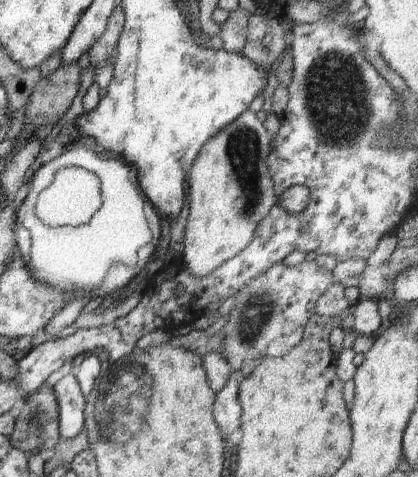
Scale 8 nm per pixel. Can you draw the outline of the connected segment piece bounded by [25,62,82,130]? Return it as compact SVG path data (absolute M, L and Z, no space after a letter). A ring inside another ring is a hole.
M77 62L61 64L47 77L40 77L25 106L26 120L38 130L48 121L58 122L78 94L81 71Z

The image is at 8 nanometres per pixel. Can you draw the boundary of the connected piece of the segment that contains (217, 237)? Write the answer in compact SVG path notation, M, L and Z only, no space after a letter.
M248 109L227 127L211 136L189 168L186 178L189 184L189 216L185 229L183 255L180 259L184 260L186 268L194 276L209 275L224 261L242 252L253 239L258 224L264 220L272 207L277 206L278 196L274 192L267 167L271 136L263 122L256 117L256 113Z

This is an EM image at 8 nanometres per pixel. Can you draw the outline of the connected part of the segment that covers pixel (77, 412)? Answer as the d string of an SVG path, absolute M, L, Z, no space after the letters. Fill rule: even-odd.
M74 372L66 374L51 389L58 405L59 434L62 439L73 439L85 424L85 396Z

